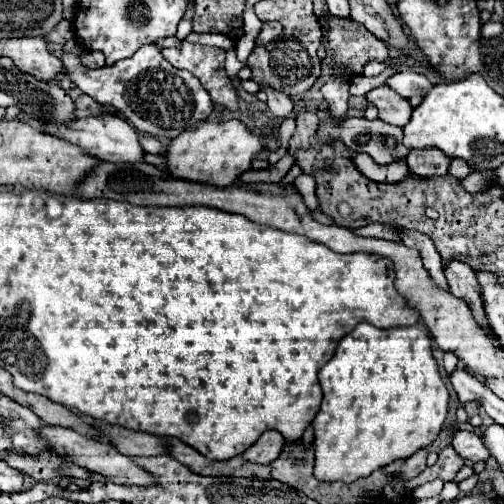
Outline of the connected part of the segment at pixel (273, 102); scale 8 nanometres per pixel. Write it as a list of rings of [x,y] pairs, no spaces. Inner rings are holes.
[[[264,87],[262,91],[268,95],[268,107],[270,107],[270,111],[272,111],[274,117],[286,119],[286,117],[292,115],[292,111],[294,111],[294,103],[292,103],[292,99],[290,99],[288,95],[278,93],[278,91],[272,89],[272,87]]]

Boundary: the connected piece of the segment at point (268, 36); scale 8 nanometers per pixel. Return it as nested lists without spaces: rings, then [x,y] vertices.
[[[264,23],[258,39],[256,39],[256,45],[266,45],[268,41],[276,39],[282,35],[282,25],[280,23]]]

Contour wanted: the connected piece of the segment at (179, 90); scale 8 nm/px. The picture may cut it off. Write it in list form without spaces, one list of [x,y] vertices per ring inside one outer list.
[[[64,19],[44,39],[48,43],[50,53],[60,57],[68,77],[82,93],[90,95],[100,105],[110,105],[118,109],[118,113],[124,115],[140,133],[148,133],[162,141],[170,141],[190,125],[208,119],[208,115],[212,113],[214,105],[202,83],[192,73],[174,69],[170,63],[166,63],[158,47],[142,45],[142,49],[138,49],[132,57],[116,61],[116,65],[88,69],[82,65],[78,55],[64,51],[66,41],[72,37],[72,21]]]

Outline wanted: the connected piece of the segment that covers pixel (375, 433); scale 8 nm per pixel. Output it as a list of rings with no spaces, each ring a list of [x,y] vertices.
[[[360,323],[352,333],[348,333],[338,343],[338,349],[336,349],[334,357],[320,369],[318,379],[320,379],[320,385],[322,385],[322,391],[324,391],[324,401],[322,401],[322,407],[320,407],[318,415],[312,421],[312,427],[314,427],[314,477],[318,477],[320,481],[350,483],[350,481],[356,481],[358,477],[368,477],[372,471],[376,471],[380,467],[386,467],[392,461],[412,457],[418,449],[428,447],[438,437],[438,433],[444,425],[446,413],[448,413],[448,389],[440,379],[436,359],[432,357],[432,341],[430,341],[430,335],[428,335],[428,331],[424,329],[422,323],[416,323],[412,327],[392,327],[392,329],[378,329],[378,327],[372,327],[370,323]]]

